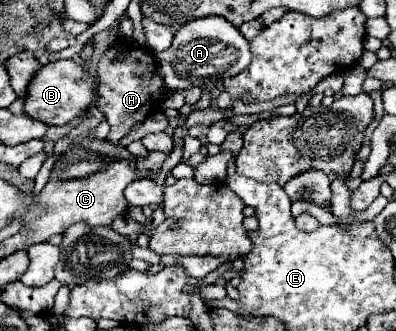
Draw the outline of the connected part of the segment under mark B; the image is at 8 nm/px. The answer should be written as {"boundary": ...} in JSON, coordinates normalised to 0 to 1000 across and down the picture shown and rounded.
{"boundary":[[[169,178],[169,184],[119,190],[73,245],[73,263],[58,299],[58,341],[119,378],[164,378],[179,360],[205,353],[215,341],[235,287],[240,287],[235,233],[225,233],[225,221],[205,196],[194,196],[194,184]]]}

